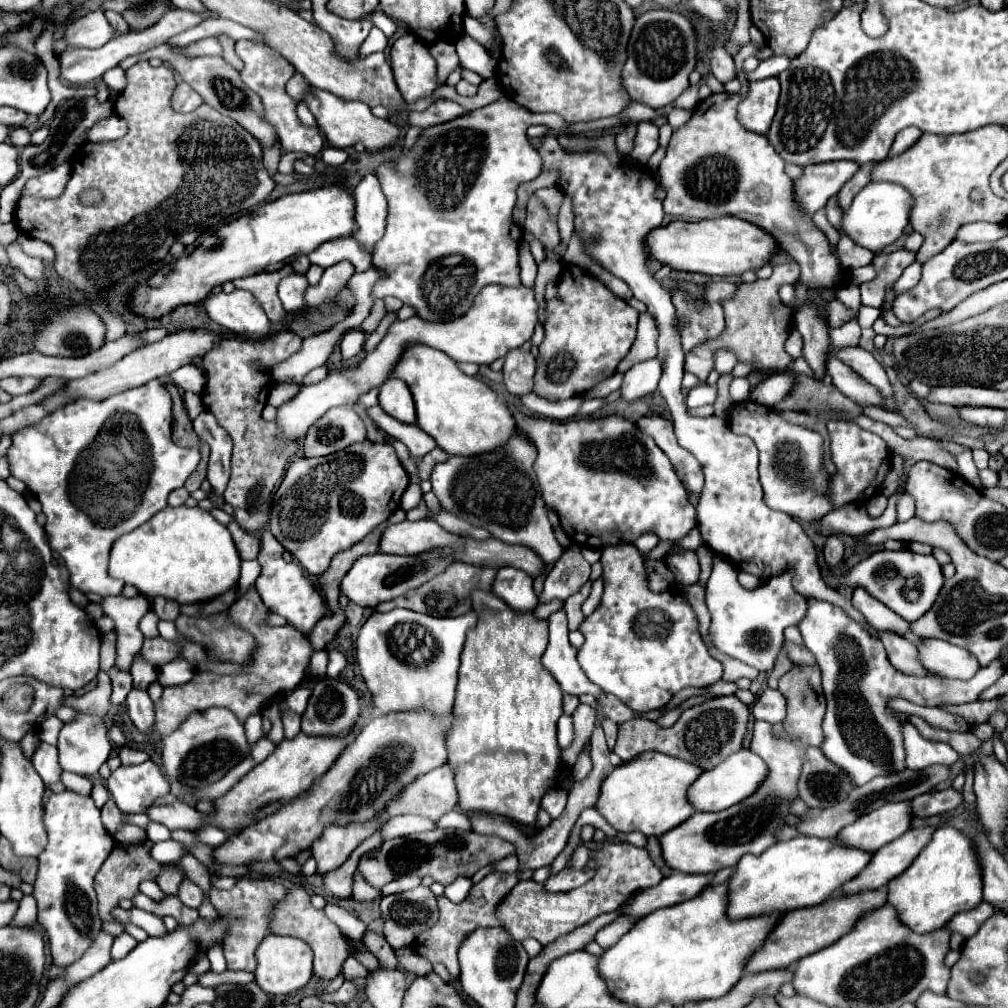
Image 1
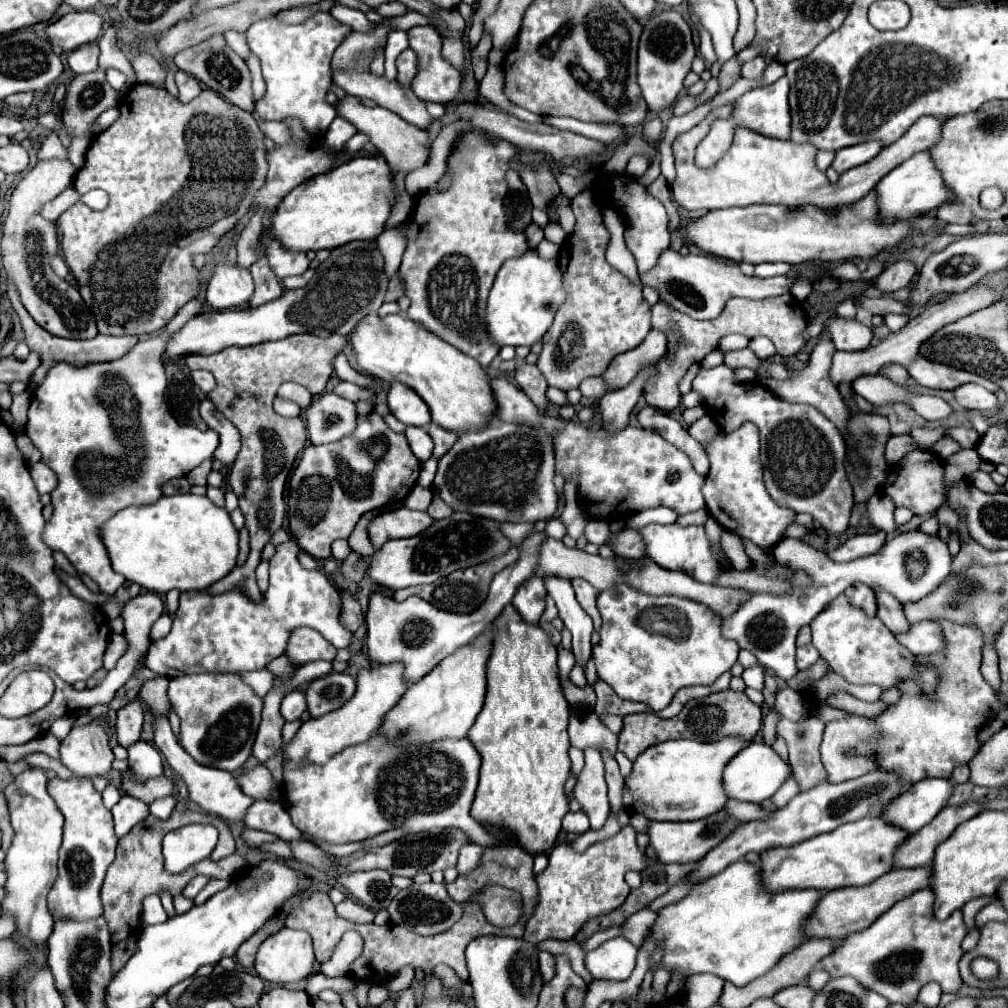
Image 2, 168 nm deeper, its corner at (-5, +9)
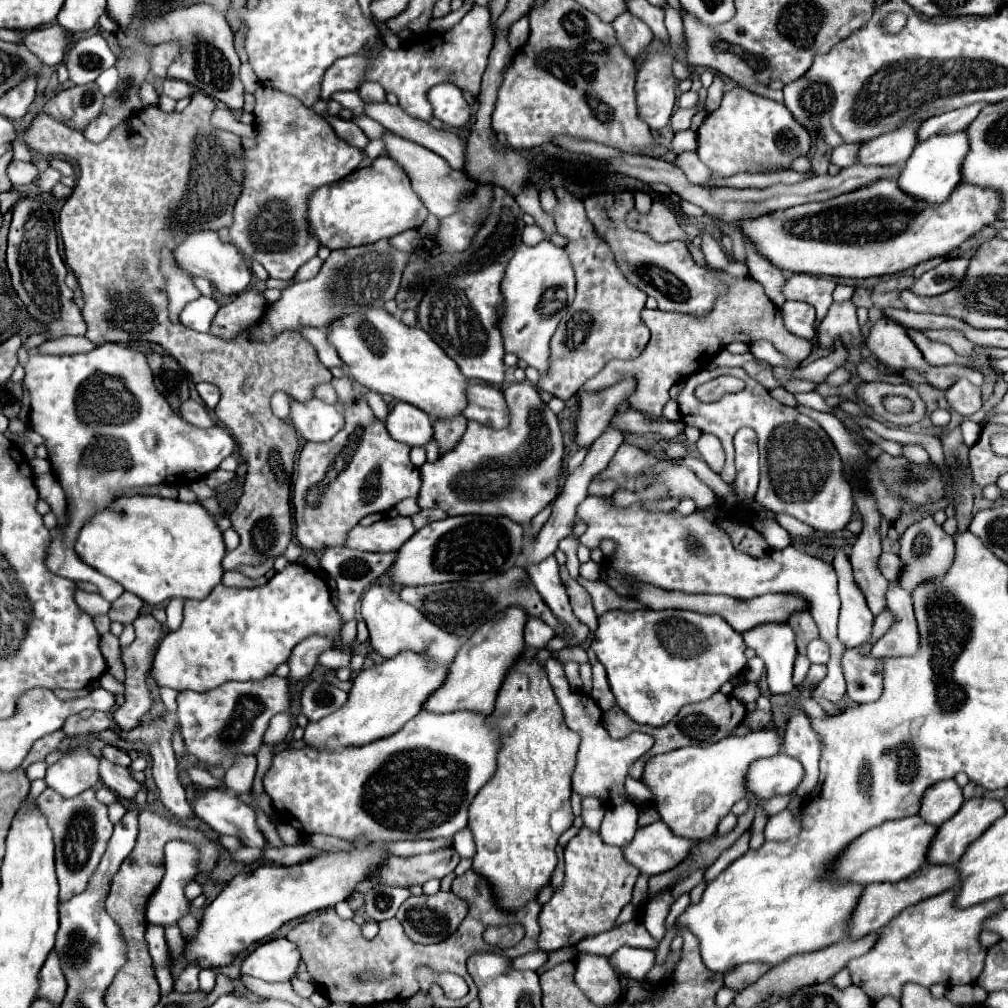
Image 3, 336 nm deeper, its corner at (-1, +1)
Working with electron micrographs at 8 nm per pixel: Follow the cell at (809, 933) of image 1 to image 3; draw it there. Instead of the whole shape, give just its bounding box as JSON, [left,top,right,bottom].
[850,863,960,937]

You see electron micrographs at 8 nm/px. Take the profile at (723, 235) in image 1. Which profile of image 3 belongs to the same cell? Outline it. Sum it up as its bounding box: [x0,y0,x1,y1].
[738,179,1002,279]

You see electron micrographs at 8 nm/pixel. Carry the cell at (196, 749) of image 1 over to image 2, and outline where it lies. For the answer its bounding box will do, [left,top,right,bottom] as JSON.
[168,673,262,773]

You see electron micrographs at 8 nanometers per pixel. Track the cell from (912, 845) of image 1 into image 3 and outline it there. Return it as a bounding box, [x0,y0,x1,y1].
[928,797,1006,865]

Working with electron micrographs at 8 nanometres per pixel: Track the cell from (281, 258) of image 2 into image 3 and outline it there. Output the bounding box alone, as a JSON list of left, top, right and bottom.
[230,87,364,281]

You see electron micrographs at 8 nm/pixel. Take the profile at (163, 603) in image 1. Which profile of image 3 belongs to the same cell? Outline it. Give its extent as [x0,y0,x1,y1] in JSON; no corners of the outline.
[166,599,184,631]

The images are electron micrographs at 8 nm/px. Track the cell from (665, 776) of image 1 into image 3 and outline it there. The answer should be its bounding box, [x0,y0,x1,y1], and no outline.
[644,727,784,839]

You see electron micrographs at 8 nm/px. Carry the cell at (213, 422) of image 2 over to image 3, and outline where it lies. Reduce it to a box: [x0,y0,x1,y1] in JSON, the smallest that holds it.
[178,399,214,429]

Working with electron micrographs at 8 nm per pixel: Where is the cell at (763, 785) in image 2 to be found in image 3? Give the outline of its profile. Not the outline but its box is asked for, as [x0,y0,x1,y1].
[748,753,804,801]

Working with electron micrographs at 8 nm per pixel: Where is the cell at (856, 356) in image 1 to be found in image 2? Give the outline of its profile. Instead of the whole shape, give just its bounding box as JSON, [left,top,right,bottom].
[830,317,872,351]

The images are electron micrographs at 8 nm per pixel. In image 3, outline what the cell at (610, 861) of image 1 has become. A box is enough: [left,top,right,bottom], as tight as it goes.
[538,827,640,953]

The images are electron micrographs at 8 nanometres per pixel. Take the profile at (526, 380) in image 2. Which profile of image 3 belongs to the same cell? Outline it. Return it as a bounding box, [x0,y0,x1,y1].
[418,383,564,523]

